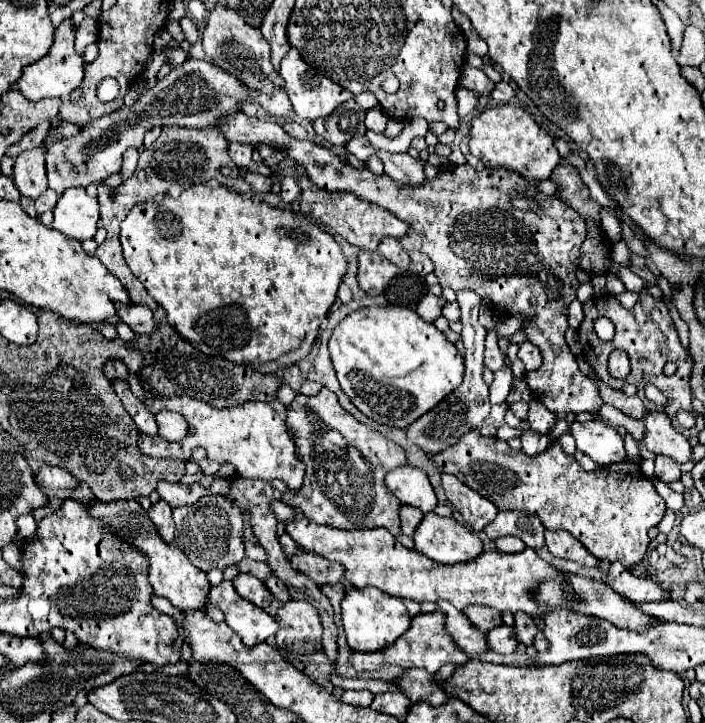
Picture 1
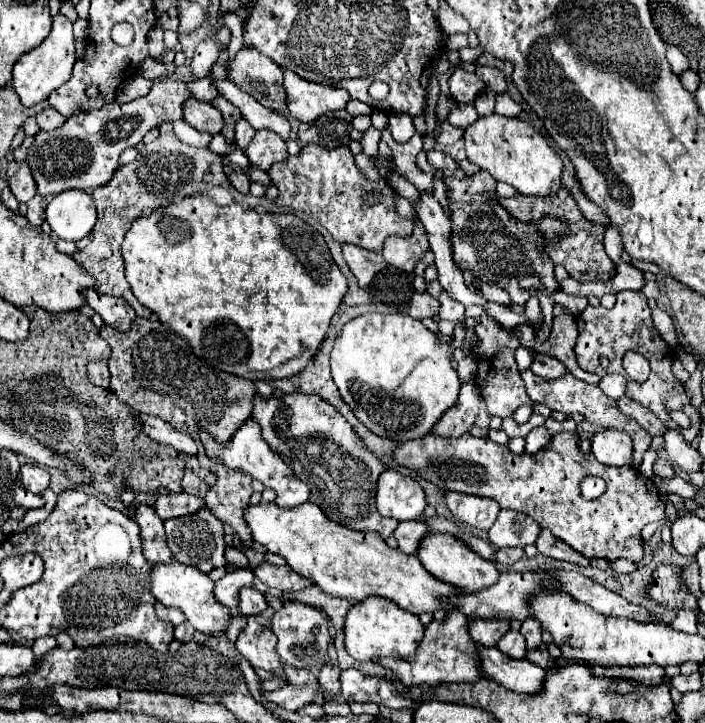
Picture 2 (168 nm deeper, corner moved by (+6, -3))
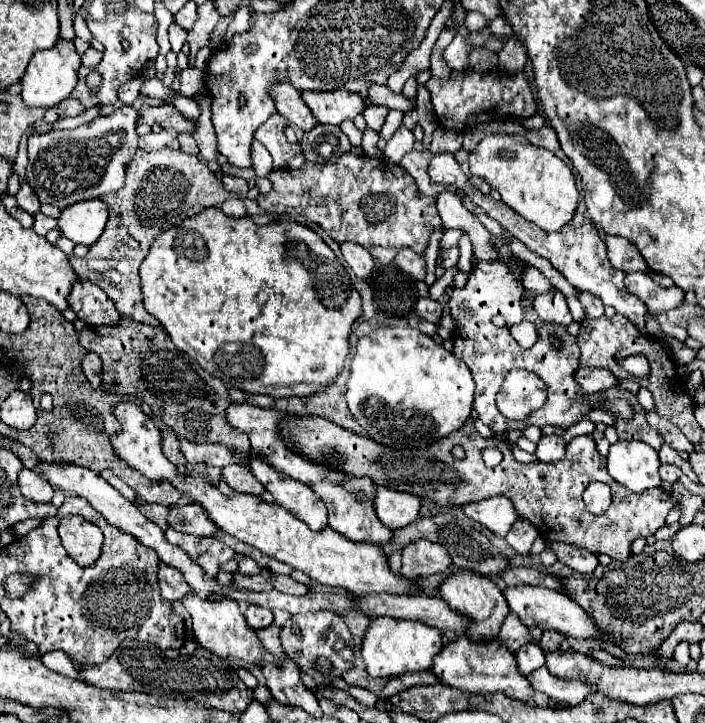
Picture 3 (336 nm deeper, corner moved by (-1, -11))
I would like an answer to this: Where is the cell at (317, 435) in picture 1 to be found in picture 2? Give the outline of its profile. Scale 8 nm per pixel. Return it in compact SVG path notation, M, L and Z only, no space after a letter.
M295 391L281 397L255 397L251 415L263 429L263 439L269 447L279 453L293 473L309 485L309 501L319 505L323 513L349 529L375 531L383 539L393 535L397 521L383 517L375 507L377 477L387 469L353 427L319 395L307 395Z

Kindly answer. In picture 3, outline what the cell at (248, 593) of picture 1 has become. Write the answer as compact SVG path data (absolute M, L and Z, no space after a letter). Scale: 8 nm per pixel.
M248 607L246 613L244 613L244 617L246 617L246 623L252 629L264 629L264 627L268 627L274 621L272 611L266 611L262 607Z

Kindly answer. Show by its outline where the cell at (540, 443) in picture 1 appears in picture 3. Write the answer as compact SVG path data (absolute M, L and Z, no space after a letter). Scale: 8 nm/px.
M544 435L538 441L536 457L538 457L538 461L554 463L554 461L560 461L564 457L564 449L566 449L566 443L560 435Z

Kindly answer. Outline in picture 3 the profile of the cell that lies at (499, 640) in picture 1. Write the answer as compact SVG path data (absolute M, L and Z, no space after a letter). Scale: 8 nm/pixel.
M536 643L522 645L522 647L516 651L516 661L518 661L518 669L520 669L524 675L530 675L532 671L536 671L538 667L544 665L544 651L542 651L540 645L536 645Z

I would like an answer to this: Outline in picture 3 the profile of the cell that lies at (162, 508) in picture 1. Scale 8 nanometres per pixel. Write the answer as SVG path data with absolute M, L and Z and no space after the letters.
M160 563L158 583L160 583L162 597L168 601L180 601L182 597L186 597L190 593L190 587L182 579L182 575L178 575L178 571L174 571L172 567L166 567L164 563Z

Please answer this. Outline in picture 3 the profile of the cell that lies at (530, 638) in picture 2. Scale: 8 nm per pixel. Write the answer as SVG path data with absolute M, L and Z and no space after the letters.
M546 631L544 637L542 637L542 641L540 641L540 647L542 647L544 651L552 651L552 649L556 649L564 639L566 639L566 635L562 635L562 633L558 633L558 631Z

